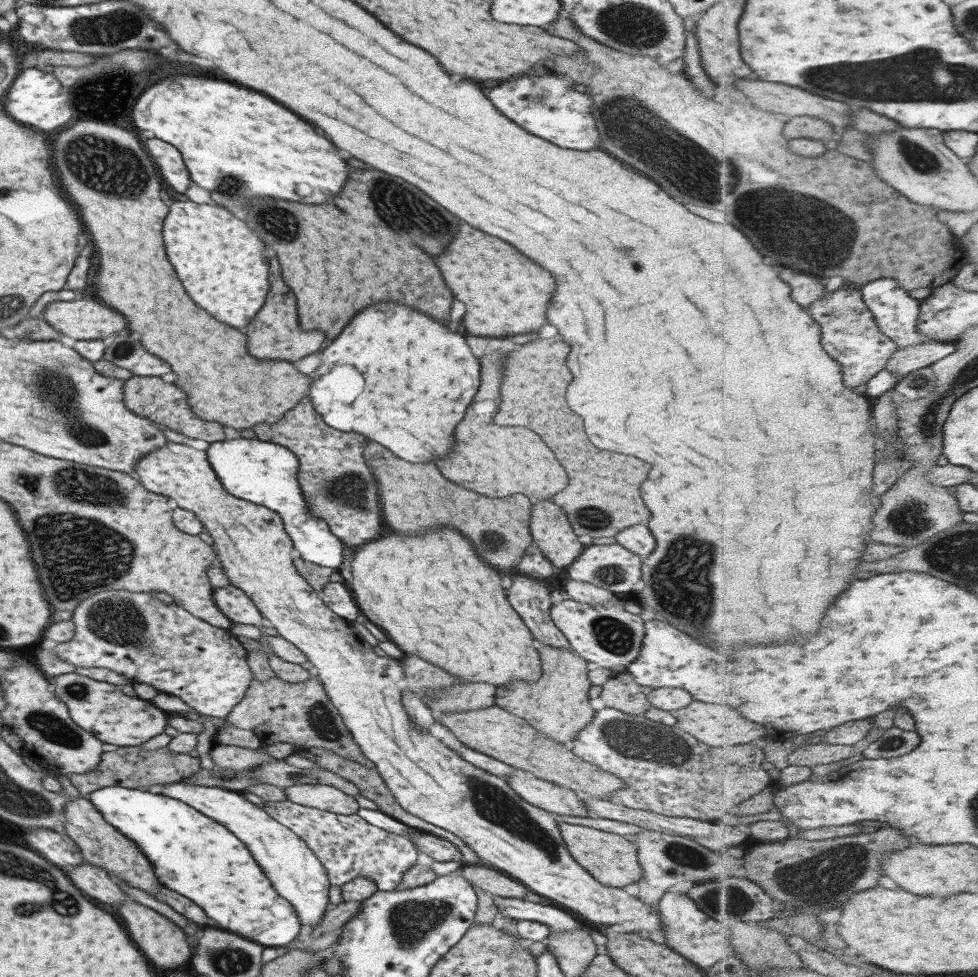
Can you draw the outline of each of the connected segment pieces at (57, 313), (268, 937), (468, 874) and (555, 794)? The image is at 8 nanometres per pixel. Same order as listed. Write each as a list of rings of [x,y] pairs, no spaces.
[[[76,298],[48,303],[42,319],[62,336],[74,340],[104,339],[126,326],[126,318],[98,302]]]
[[[107,786],[91,792],[86,797],[100,812],[105,822],[123,833],[126,838],[134,840],[136,846],[140,846],[142,854],[152,862],[158,880],[166,888],[190,898],[218,926],[234,934],[240,934],[244,938],[250,938],[258,944],[264,944],[265,948],[284,947],[292,940],[296,940],[300,926],[303,925],[296,910],[292,908],[292,904],[288,904],[284,898],[278,896],[278,892],[272,888],[262,868],[246,850],[244,842],[240,842],[224,826],[206,818],[204,814],[198,814],[196,810],[192,810],[192,806],[186,806],[184,802],[176,802],[174,798],[166,798],[166,796],[152,794],[142,789]]]
[[[468,865],[463,866],[463,877],[473,886],[479,886],[487,893],[492,893],[493,896],[499,897],[512,897],[519,899],[532,899],[538,904],[548,904],[550,900],[539,894],[532,893],[532,891],[524,886],[519,881],[512,879],[507,874],[503,874],[501,871],[491,869],[490,867],[484,867],[480,865]]]
[[[525,772],[504,776],[504,780],[528,804],[555,816],[588,817],[582,795],[575,790],[536,778]]]

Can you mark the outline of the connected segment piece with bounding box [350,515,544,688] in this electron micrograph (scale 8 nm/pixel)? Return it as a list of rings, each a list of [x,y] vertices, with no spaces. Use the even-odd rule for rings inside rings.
[[[384,515],[380,536],[384,538],[356,549],[352,557],[350,591],[368,621],[379,626],[405,655],[415,654],[466,683],[482,682],[497,688],[511,681],[532,683],[541,678],[544,674],[541,655],[531,630],[520,622],[516,610],[508,604],[498,570],[476,556],[470,540],[446,528],[406,540],[406,536],[391,531]]]

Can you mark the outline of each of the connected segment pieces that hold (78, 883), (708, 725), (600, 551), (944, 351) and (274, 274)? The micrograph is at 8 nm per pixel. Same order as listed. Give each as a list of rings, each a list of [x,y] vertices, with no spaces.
[[[86,863],[68,867],[64,870],[74,883],[76,888],[80,888],[82,892],[86,892],[88,896],[100,900],[100,902],[110,902],[110,904],[118,904],[124,901],[126,894],[117,885],[116,881],[110,877],[106,869],[99,866]]]
[[[692,702],[686,708],[672,712],[680,724],[680,728],[688,734],[692,734],[696,740],[704,742],[707,746],[736,746],[736,744],[748,745],[756,742],[758,738],[764,738],[768,734],[768,728],[764,724],[752,722],[742,716],[740,710],[734,706],[722,706],[722,704],[704,704],[704,702]]]
[[[592,544],[585,547],[580,556],[568,566],[568,578],[580,582],[591,582],[615,594],[620,592],[632,593],[634,584],[642,578],[642,565],[642,556],[624,548],[621,544]]]
[[[942,341],[902,347],[894,354],[887,368],[903,380],[909,374],[922,368],[931,367],[939,360],[954,354],[957,350],[956,342],[944,343]]]
[[[276,256],[270,258],[270,294],[266,298],[266,304],[262,310],[256,314],[256,318],[248,324],[246,336],[248,336],[248,350],[256,358],[266,358],[266,360],[300,360],[308,354],[314,354],[320,350],[322,342],[326,340],[322,332],[302,332],[298,328],[298,314],[296,314],[296,298],[292,290],[282,282],[280,274],[280,262]]]

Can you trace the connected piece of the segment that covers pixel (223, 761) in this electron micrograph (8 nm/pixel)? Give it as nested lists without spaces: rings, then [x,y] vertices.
[[[218,746],[212,747],[210,751],[213,763],[222,768],[232,768],[232,770],[248,770],[262,766],[274,758],[262,747],[257,749],[242,748],[238,746]]]

